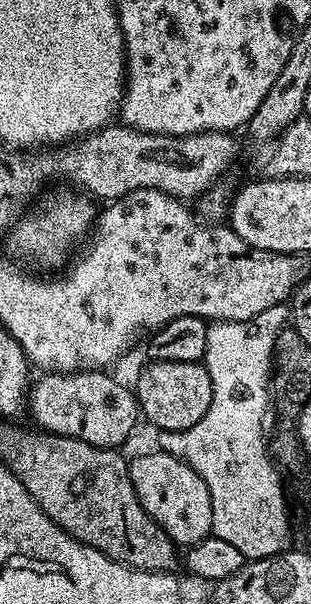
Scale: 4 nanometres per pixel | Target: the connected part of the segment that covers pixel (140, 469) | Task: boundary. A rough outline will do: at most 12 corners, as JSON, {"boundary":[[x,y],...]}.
{"boundary":[[180,458],[130,459],[145,512],[183,548],[211,534],[205,480]]}

